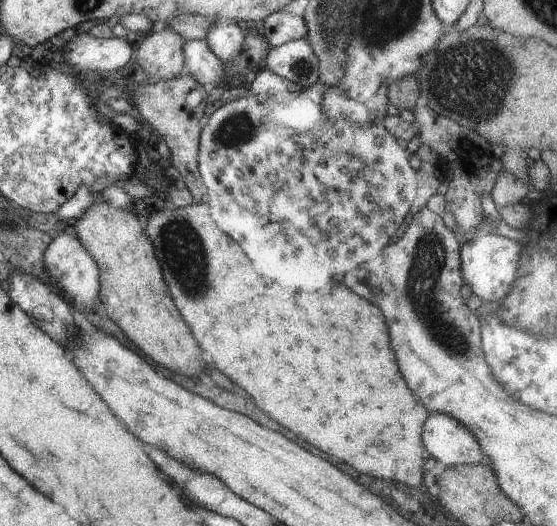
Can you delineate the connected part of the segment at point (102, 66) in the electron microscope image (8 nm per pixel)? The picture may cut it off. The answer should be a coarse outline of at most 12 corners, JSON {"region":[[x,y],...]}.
{"region":[[77,34],[65,48],[71,68],[112,71],[133,56],[126,40]]}

